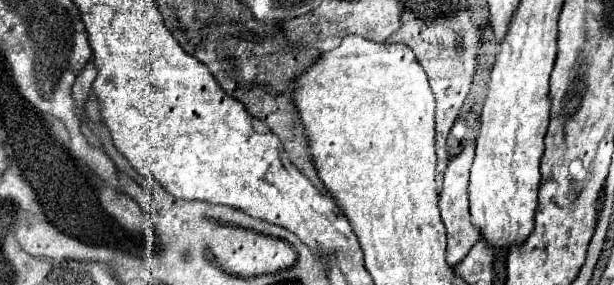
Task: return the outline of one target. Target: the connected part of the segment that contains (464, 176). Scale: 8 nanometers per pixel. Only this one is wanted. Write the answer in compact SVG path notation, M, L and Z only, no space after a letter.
M468 142L460 154L456 154L444 172L444 188L440 192L440 214L444 220L444 226L448 230L448 252L446 252L446 260L450 266L456 266L468 252L470 248L476 244L476 240L480 238L480 228L472 224L470 220L470 208L468 208L468 176L470 176L470 164L474 160L474 142Z

